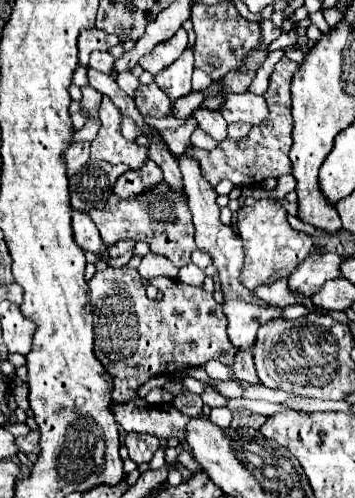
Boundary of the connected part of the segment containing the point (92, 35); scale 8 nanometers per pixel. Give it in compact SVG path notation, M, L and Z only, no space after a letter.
M89 28L79 34L79 64L89 64L89 54L93 50L109 50L115 44L115 36L99 28Z

